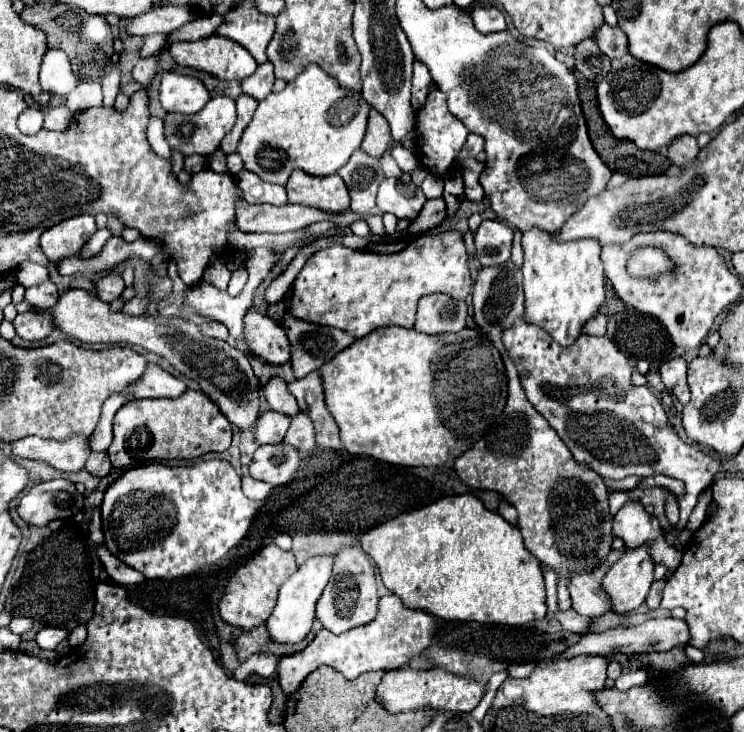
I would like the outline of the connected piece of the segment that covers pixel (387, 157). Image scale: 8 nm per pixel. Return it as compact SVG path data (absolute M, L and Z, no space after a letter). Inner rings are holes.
M391 139L389 142L388 150L380 158L380 166L386 177L397 177L398 179L403 172L389 153L390 148L394 144L395 142L393 139Z

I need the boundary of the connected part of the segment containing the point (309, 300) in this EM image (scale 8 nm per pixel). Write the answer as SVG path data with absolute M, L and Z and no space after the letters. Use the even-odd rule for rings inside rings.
M445 231L433 237L415 237L405 249L399 253L369 253L369 251L357 251L347 249L341 245L329 247L325 251L315 253L301 273L295 279L293 285L293 297L291 297L291 309L289 313L293 317L299 317L303 321L343 329L345 333L351 333L351 337L361 339L373 329L379 327L413 327L415 323L415 307L419 297L427 293L447 293L453 299L465 299L471 291L471 271L467 267L467 251L463 245L461 231Z

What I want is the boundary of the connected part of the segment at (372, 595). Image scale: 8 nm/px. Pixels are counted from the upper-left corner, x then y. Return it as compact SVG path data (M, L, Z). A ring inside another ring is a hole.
M343 547L337 553L331 581L327 583L323 595L317 601L317 619L331 633L345 633L347 629L367 625L377 615L377 585L375 571L371 567L369 555L361 549Z

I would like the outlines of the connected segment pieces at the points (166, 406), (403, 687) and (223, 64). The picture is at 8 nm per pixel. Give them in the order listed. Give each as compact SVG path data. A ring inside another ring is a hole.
M187 389L175 399L135 399L125 403L113 419L113 443L107 449L115 469L149 459L195 459L231 445L231 423L215 403L199 391Z
M441 667L433 669L395 669L385 671L379 687L377 687L377 701L389 711L389 713L401 713L401 711L413 711L413 709L447 709L447 711L471 711L477 707L481 697L487 691L485 681L477 681L471 677L453 675Z
M209 35L209 37L199 39L199 41L171 43L169 53L175 59L175 63L179 63L183 67L193 67L193 69L199 69L199 71L207 71L207 73L211 73L219 79L225 79L225 81L231 81L231 79L243 81L245 77L249 77L257 69L257 63L251 57L251 53L247 53L247 49L243 49L239 43L235 43L227 37L221 37L221 35Z

